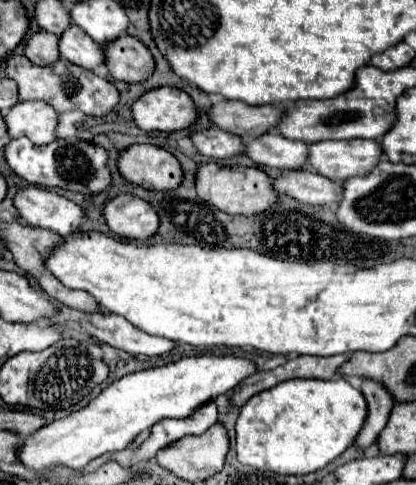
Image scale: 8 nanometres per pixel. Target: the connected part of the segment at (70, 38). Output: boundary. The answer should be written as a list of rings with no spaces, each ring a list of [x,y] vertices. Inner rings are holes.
[[[71,26],[63,32],[59,38],[59,52],[63,58],[85,70],[95,70],[97,66],[105,64],[103,46],[93,42],[79,26]]]

